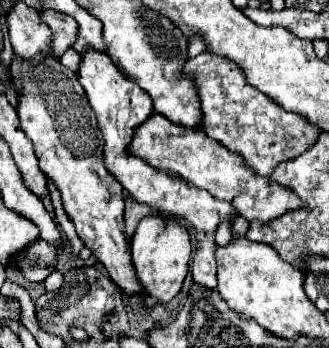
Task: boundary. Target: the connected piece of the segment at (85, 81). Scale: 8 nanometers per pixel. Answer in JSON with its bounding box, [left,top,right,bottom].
[79,49,239,289]

